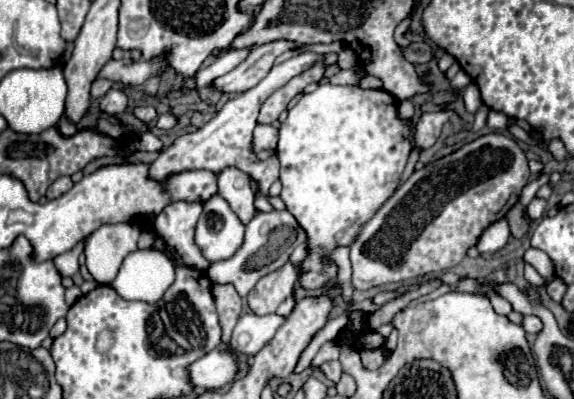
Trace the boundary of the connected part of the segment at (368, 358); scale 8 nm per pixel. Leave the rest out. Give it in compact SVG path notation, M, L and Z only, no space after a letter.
M376 349L376 351L360 351L360 359L362 359L362 365L366 369L376 369L376 365L384 363L384 355L382 355L380 349Z

